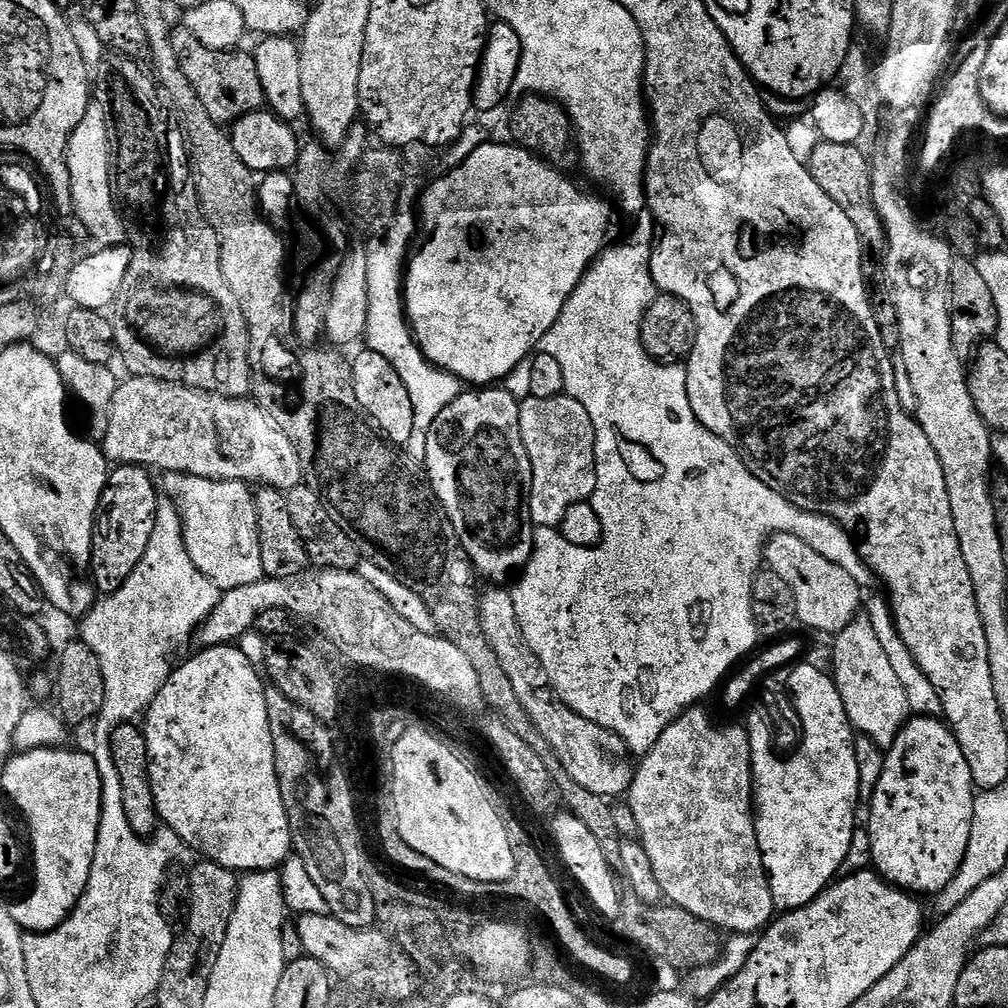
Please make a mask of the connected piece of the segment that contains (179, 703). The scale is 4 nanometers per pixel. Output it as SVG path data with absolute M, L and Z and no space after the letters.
M236 646L204 648L181 668L180 665L173 667L171 676L146 709L142 727L156 814L163 823L164 820L168 823L165 824L167 831L180 837L185 845L201 848L213 864L247 874L279 869L293 846L276 773L268 692L247 654L238 649Z

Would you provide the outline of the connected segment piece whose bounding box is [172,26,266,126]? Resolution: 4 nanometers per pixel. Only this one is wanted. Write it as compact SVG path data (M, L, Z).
M183 26L173 27L172 45L186 78L190 78L190 86L194 86L194 94L202 98L202 106L206 106L210 118L214 118L221 126L235 122L238 117L250 112L261 111L265 107L266 101L262 82L258 78L255 55L248 53L247 56L246 53L240 52L241 50L210 50Z

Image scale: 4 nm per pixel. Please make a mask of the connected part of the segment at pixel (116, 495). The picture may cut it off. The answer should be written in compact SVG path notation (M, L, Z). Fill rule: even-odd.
M121 464L113 467L108 473L108 485L104 488L102 498L98 502L96 518L92 522L92 563L90 577L96 583L100 594L116 592L134 574L138 562L142 562L142 554L146 554L146 546L150 546L150 534L154 534L156 521L156 484L152 481L153 473L139 464Z

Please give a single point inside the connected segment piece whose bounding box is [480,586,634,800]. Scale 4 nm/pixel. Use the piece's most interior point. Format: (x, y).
(597, 759)

